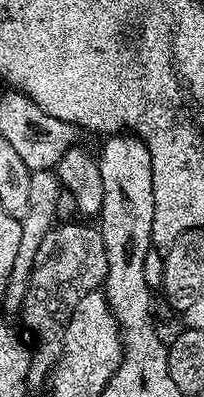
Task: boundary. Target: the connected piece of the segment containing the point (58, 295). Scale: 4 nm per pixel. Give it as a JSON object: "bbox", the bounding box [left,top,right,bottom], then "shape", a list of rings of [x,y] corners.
{"bbox":[20,221,108,367],"shape":[[[77,221],[55,225],[53,230],[44,236],[40,252],[36,252],[36,264],[28,280],[28,292],[22,301],[20,319],[26,325],[25,333],[34,337],[32,354],[42,366],[49,367],[52,360],[62,355],[64,332],[76,304],[88,296],[88,292],[103,285],[108,272],[108,259],[104,240],[98,228],[90,224],[78,226]]]}

